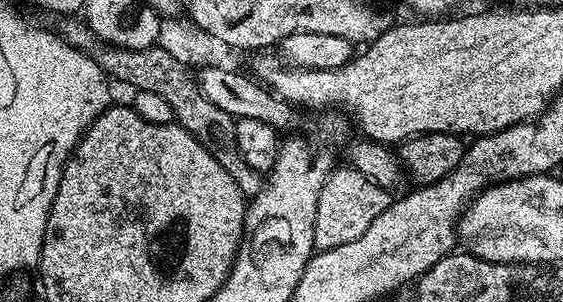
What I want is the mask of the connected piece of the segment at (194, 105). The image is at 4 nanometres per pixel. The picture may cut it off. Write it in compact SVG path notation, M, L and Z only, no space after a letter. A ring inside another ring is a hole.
M67 17L60 23L63 24L57 27L57 31L63 36L63 40L69 45L73 45L73 49L77 49L88 55L93 61L97 61L99 68L112 80L120 79L123 83L132 83L132 88L152 91L165 97L165 101L169 101L169 105L173 109L175 122L186 129L205 150L214 155L215 160L221 165L221 169L225 169L225 173L229 173L229 177L233 177L233 181L237 181L237 189L241 189L243 196L254 197L261 193L265 184L264 176L260 172L254 171L249 165L249 161L245 161L241 157L241 149L237 149L235 116L217 109L217 105L213 105L213 101L209 101L209 97L205 97L205 93L201 93L196 72L191 67L181 64L158 45L136 51L110 47L108 43L100 41L93 33L93 29L89 29L89 25L82 18Z

